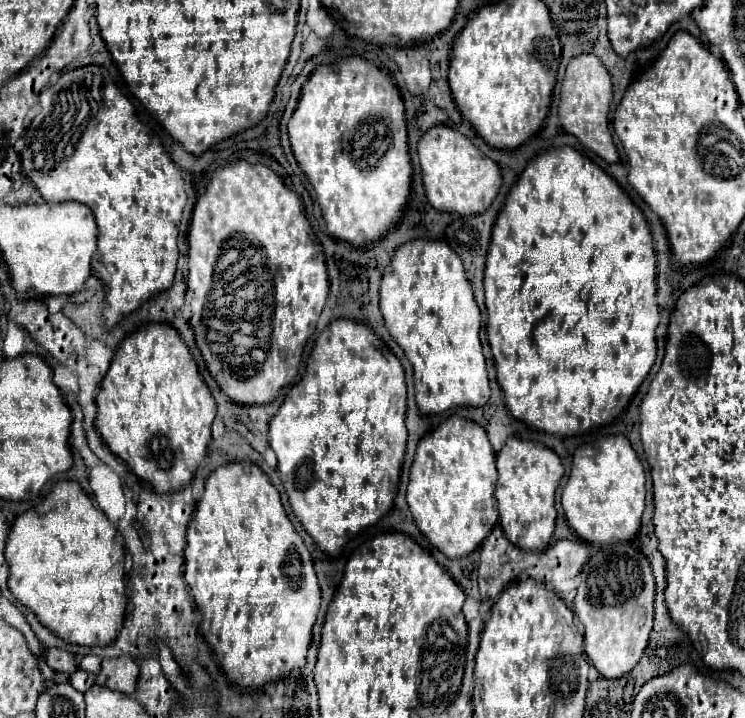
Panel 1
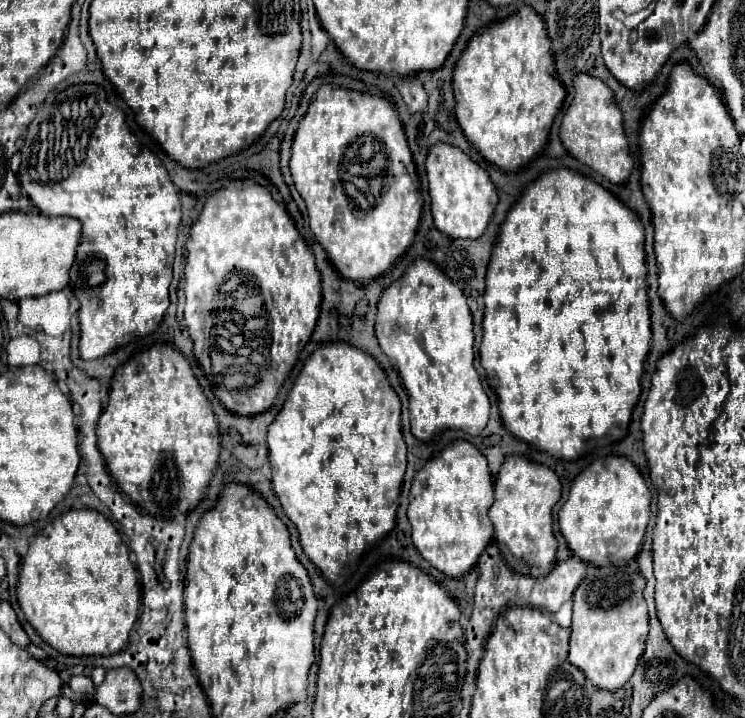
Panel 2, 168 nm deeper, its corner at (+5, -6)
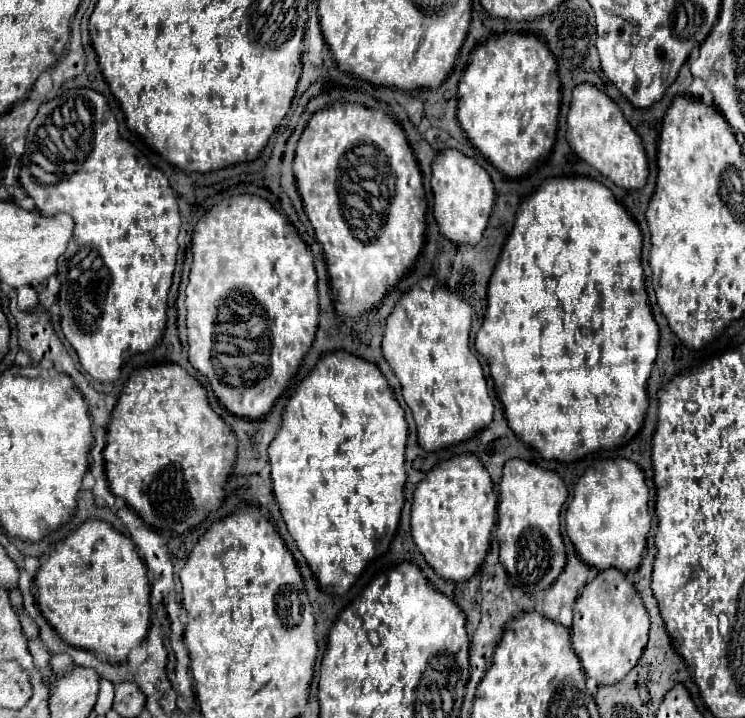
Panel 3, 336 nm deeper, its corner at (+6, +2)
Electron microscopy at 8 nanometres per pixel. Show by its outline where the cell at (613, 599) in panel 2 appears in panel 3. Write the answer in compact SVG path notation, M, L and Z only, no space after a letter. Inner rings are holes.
M610 568L598 572L596 578L584 586L580 598L576 600L572 648L576 650L576 656L580 658L588 678L594 678L604 686L616 684L638 664L648 640L648 630L648 612L642 606L636 588L626 580L624 572Z

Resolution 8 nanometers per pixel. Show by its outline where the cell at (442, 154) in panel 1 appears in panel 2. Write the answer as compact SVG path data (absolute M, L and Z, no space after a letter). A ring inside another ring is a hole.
M437 142L425 160L429 178L431 214L435 226L451 238L477 238L485 232L497 206L497 190L485 168L475 164L461 148Z

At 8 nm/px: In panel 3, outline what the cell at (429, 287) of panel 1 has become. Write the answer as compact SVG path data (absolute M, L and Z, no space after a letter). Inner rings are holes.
M432 276L422 278L402 296L388 316L382 352L402 384L404 400L418 426L418 444L426 452L466 442L494 418L482 364L470 350L470 326L470 304L464 304Z

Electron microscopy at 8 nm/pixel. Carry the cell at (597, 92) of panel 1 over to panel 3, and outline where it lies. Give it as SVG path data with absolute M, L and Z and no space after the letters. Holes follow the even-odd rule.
M580 84L580 88L576 88L572 96L566 140L578 154L578 158L588 162L616 186L624 190L642 190L646 186L650 170L640 136L624 120L620 108L612 100L608 100L602 90L592 88L592 84Z

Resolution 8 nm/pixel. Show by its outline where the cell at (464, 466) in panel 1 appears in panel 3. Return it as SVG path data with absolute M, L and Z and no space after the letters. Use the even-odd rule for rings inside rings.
M474 454L436 464L414 490L412 538L428 566L444 580L466 582L482 566L496 524L496 492L490 474Z

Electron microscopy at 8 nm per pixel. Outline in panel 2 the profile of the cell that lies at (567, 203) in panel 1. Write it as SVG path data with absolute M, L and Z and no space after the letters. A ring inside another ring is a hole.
M555 168L535 178L521 194L521 198L507 212L497 244L493 246L491 262L487 268L485 288L485 318L483 318L483 342L481 342L481 366L487 372L489 386L499 396L499 410L505 428L529 442L539 450L549 452L555 458L575 460L585 454L591 438L621 440L627 434L633 406L641 394L641 376L645 356L651 348L651 322L649 322L649 298L647 298L647 266L643 250L643 224L635 212L631 212L617 196L605 190L595 180L573 172L569 168Z

